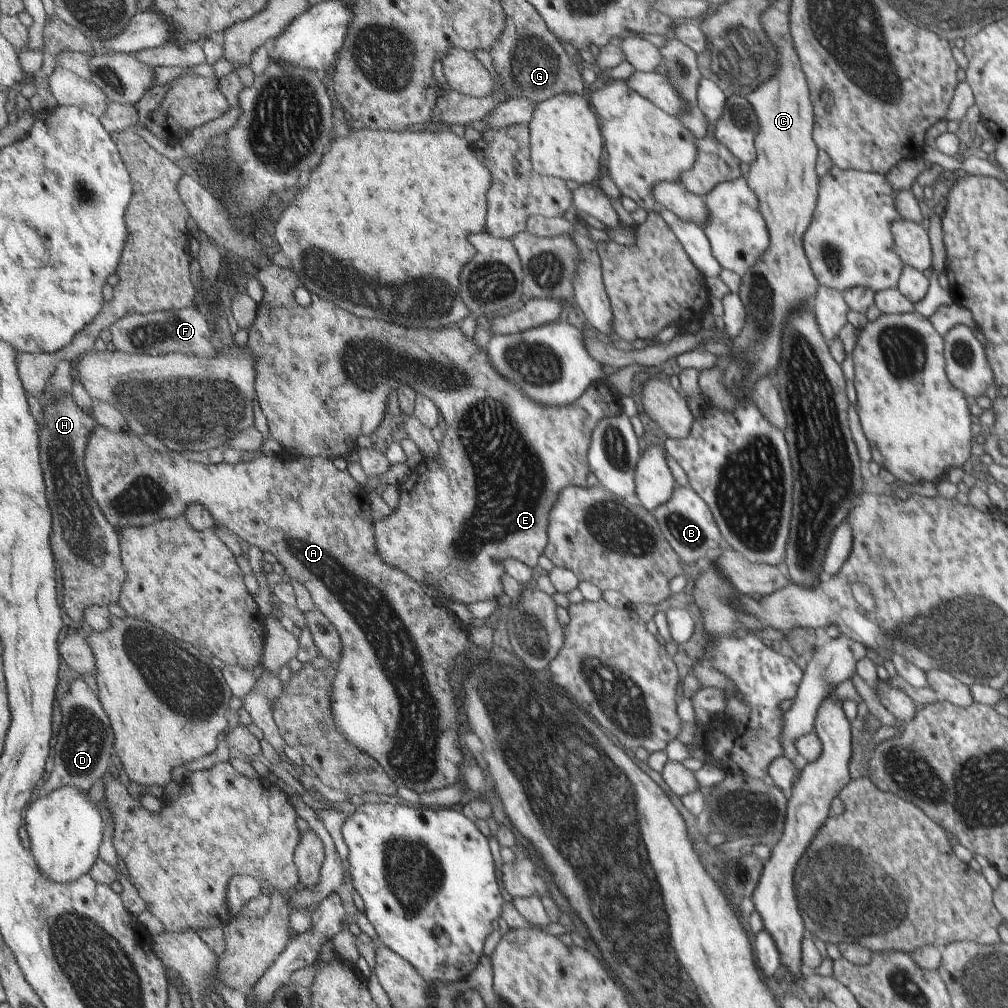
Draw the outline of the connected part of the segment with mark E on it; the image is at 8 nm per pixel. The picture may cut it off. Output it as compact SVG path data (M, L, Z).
M268 262L257 269L254 269L254 275L263 286L264 297L258 305L258 315L253 326L250 328L250 339L248 346L251 351L260 359L258 362L258 377L256 378L256 392L259 406L265 414L268 422L269 432L273 439L282 446L296 448L301 456L326 456L332 459L337 457L348 458L352 456L359 437L367 438L379 426L383 412L385 412L385 402L389 392L398 388L397 382L401 385L407 385L415 394L422 394L433 401L439 414L443 417L444 432L442 440L438 444L438 455L435 461L429 459L422 460L408 475L397 485L398 505L383 520L375 522L374 529L377 540L377 552L383 560L397 570L404 570L407 576L415 582L431 584L438 590L439 597L447 597L453 601L465 603L468 605L479 600L492 600L502 592L500 576L505 573L502 567L502 560L506 558L515 558L520 560L528 567L537 564L537 556L545 552L547 540L549 540L549 514L550 508L557 500L561 490L567 487L585 488L585 480L589 474L589 462L587 460L587 451L590 448L590 440L593 437L595 425L607 417L615 417L623 414L619 406L619 394L615 390L608 389L603 382L597 382L570 405L542 405L528 397L515 383L506 379L491 364L486 350L477 346L473 337L467 337L460 328L443 328L443 330L429 330L429 328L405 328L397 326L393 322L385 320L361 320L351 316L351 312L339 308L338 303L329 302L320 295L311 293L311 304L303 308L295 300L295 290L304 286L302 279L294 269L288 270L279 268L275 264Z

